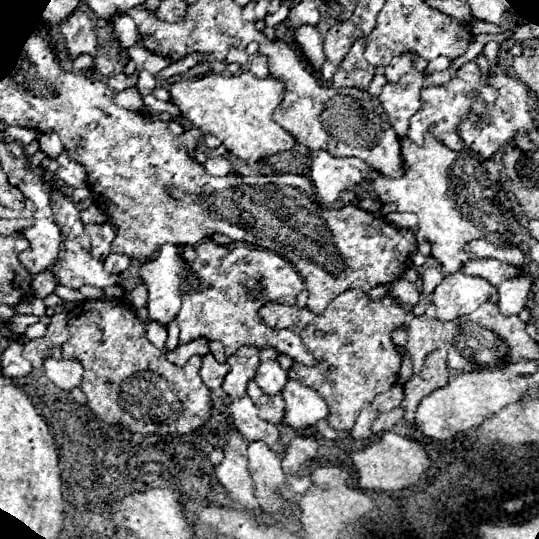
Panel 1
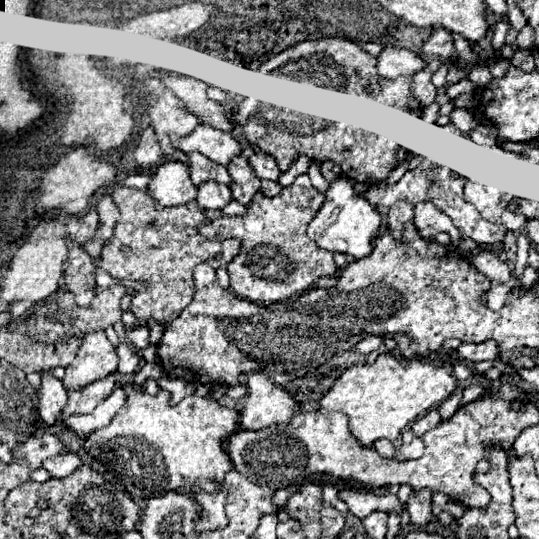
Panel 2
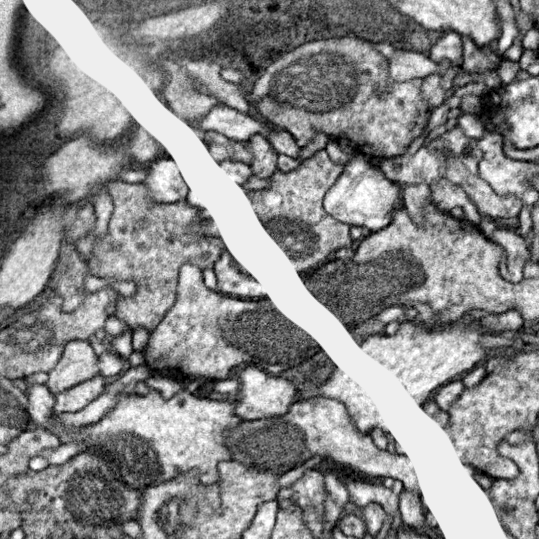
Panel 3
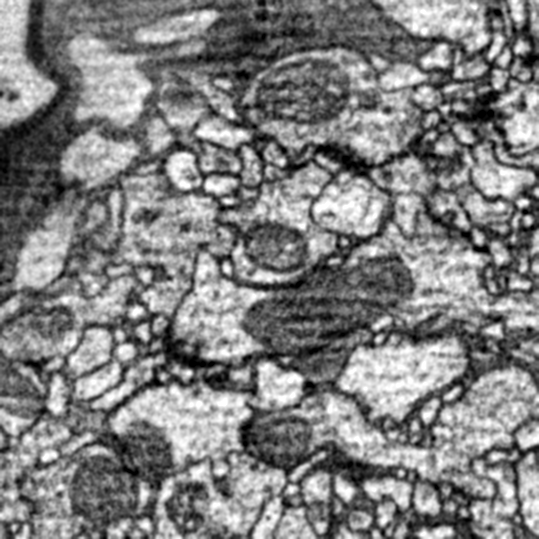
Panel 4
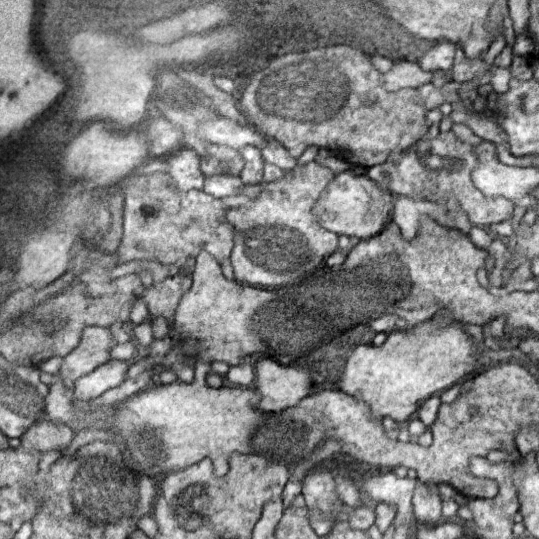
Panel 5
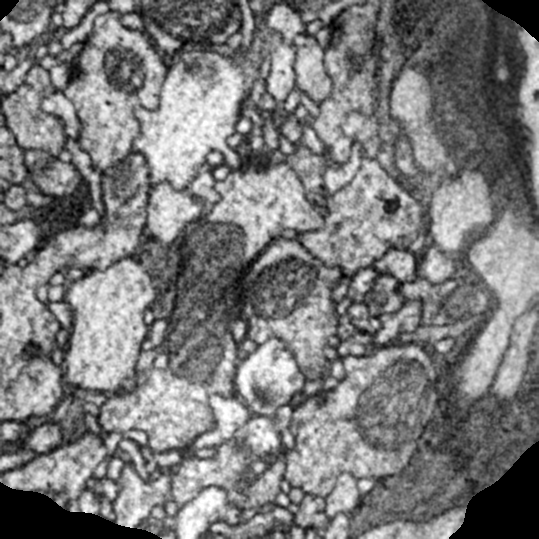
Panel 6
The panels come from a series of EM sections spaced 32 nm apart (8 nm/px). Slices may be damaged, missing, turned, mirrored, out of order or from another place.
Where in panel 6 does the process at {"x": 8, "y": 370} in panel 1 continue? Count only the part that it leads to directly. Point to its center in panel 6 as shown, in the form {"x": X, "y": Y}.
{"x": 336, "y": 535}

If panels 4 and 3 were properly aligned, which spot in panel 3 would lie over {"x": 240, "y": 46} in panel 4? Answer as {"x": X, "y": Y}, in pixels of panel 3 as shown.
{"x": 250, "y": 38}

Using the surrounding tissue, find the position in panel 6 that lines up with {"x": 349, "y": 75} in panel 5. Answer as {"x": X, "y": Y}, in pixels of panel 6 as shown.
{"x": 378, "y": 449}

